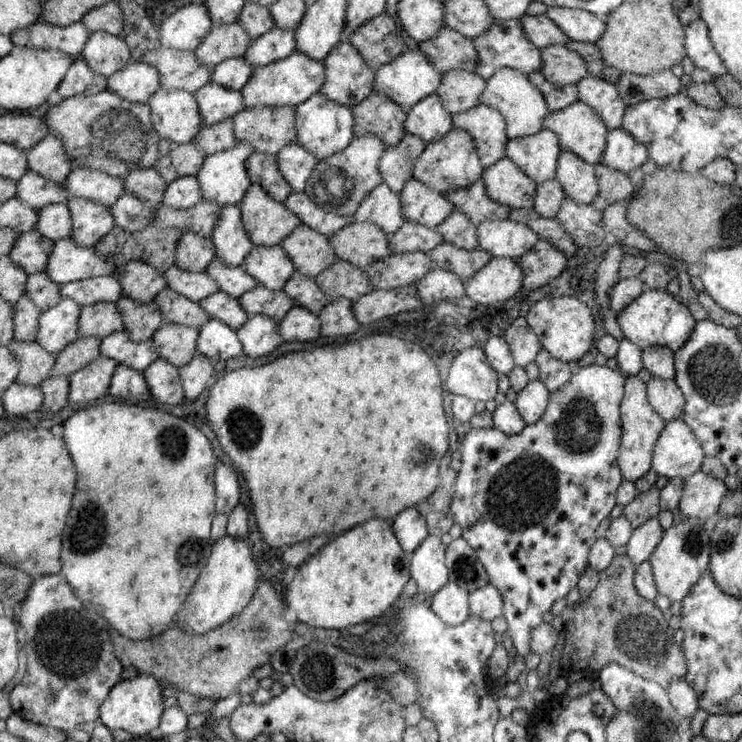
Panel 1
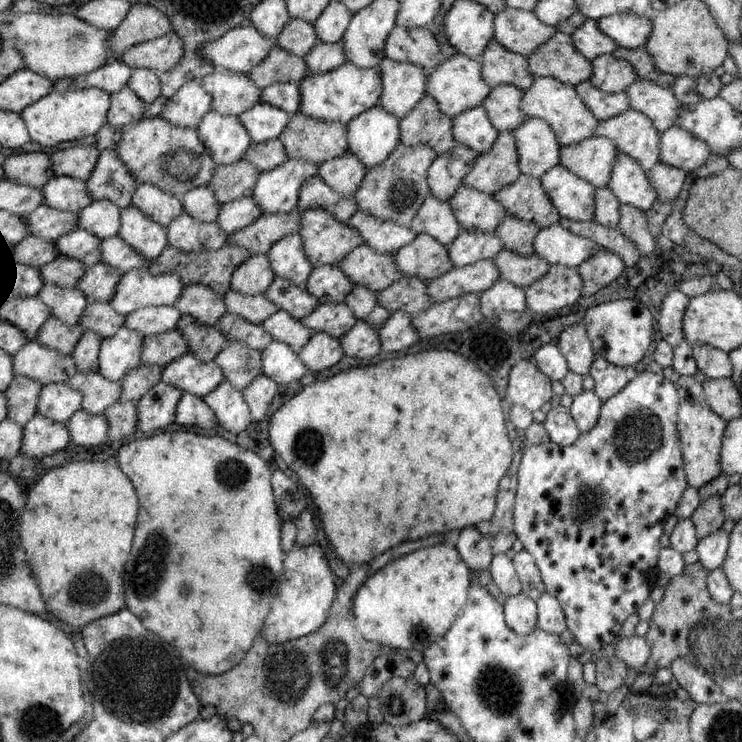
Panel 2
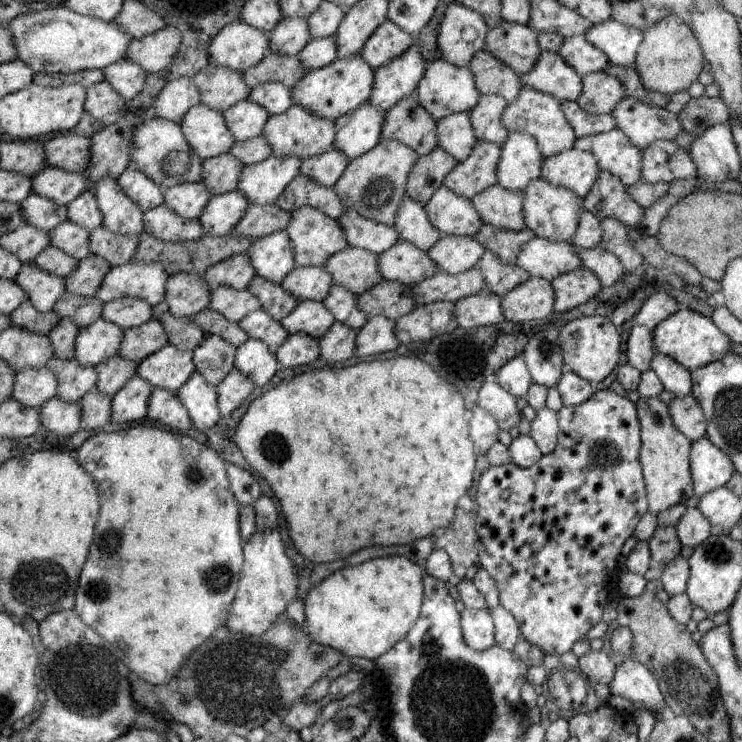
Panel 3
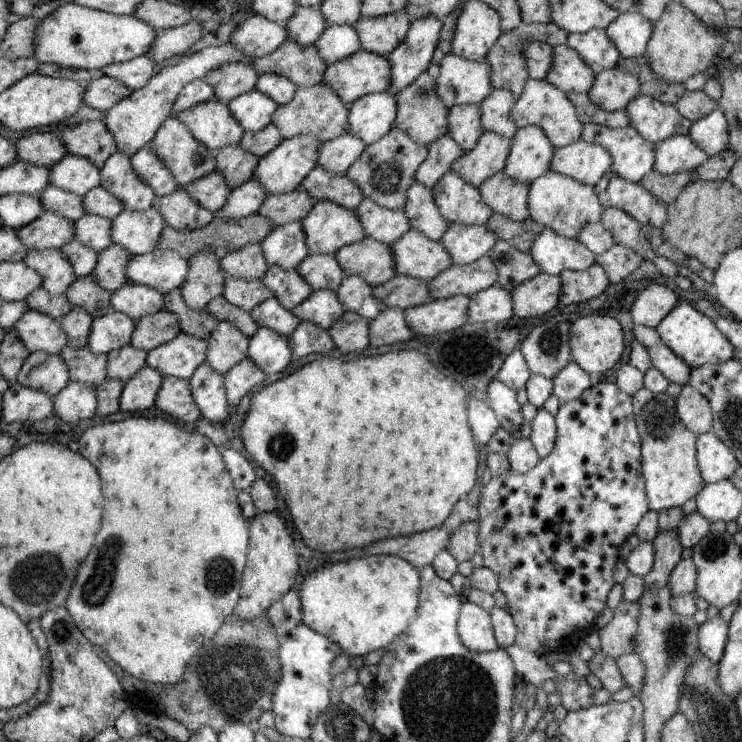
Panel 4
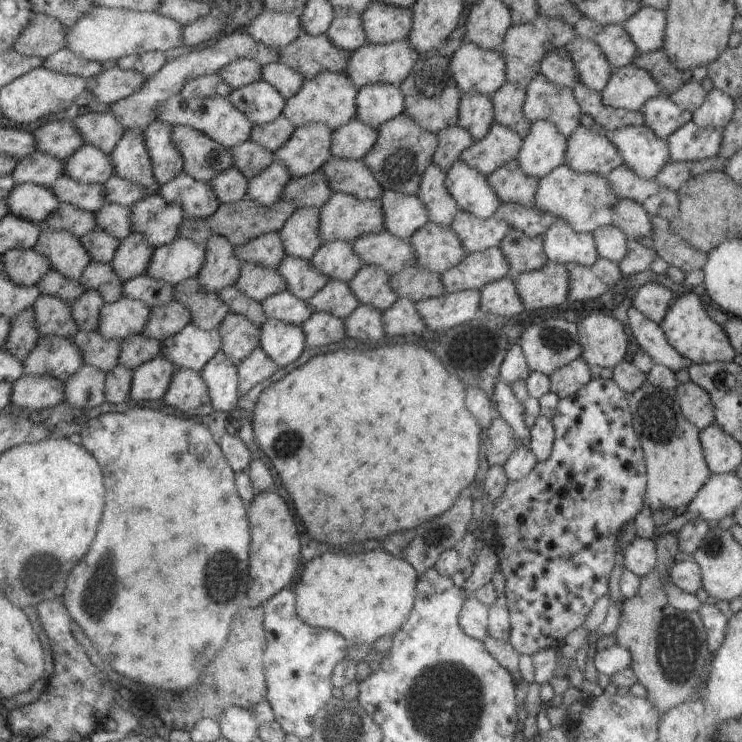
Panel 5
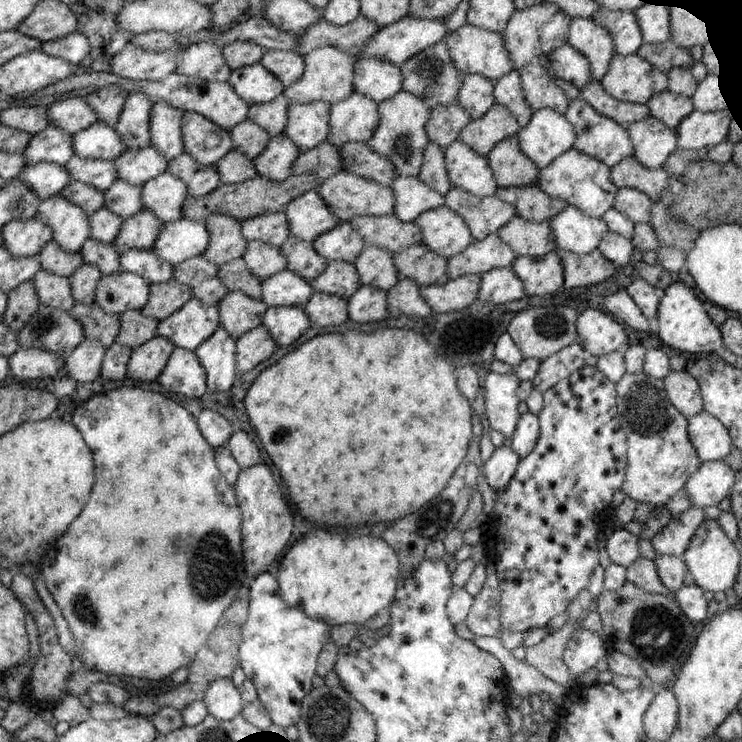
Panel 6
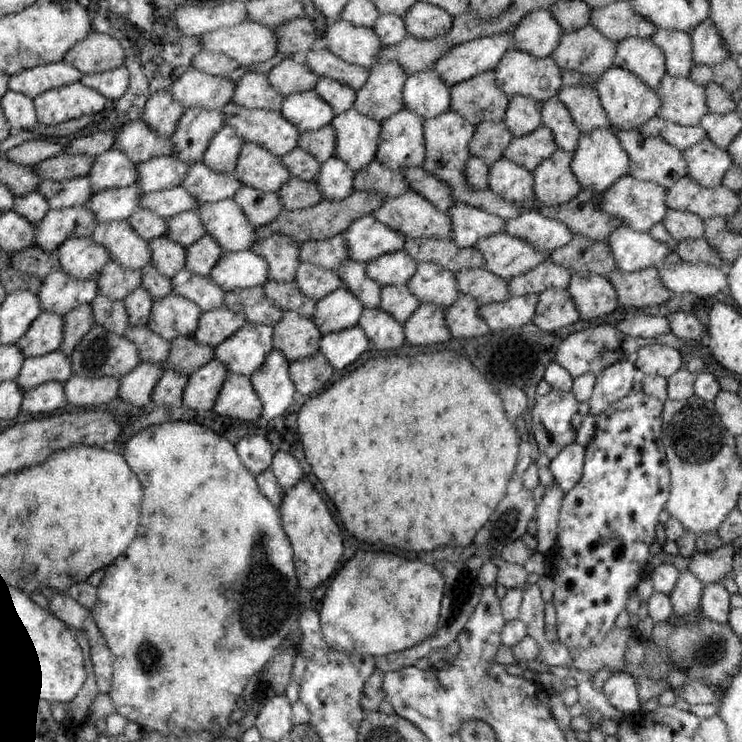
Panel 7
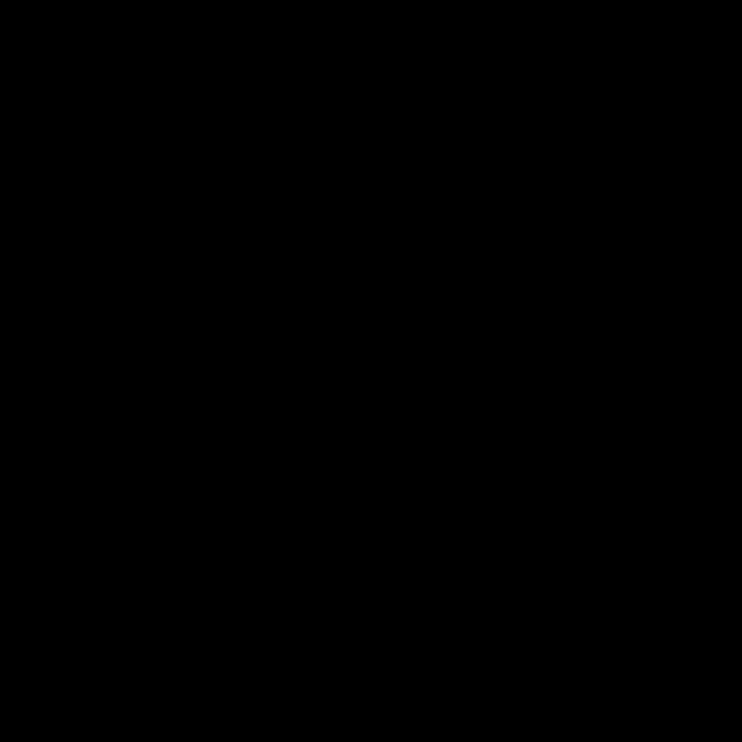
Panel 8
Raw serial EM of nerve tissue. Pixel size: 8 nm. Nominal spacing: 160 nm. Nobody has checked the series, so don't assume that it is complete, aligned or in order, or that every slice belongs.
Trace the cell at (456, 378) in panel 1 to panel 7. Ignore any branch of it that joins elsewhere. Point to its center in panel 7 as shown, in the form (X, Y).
(551, 417)

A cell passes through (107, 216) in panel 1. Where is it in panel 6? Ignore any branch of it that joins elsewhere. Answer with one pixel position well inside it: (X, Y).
(134, 128)

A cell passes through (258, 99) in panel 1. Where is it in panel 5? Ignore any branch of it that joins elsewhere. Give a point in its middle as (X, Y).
(373, 64)

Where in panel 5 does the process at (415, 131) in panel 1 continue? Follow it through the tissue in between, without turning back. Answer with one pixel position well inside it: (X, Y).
(476, 112)

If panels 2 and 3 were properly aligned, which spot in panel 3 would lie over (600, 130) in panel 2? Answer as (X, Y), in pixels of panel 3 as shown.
(574, 150)

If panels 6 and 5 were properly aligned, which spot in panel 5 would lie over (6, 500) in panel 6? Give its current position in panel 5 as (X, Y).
(20, 514)

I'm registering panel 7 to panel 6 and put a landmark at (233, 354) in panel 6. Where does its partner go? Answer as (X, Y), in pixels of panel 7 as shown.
(277, 388)

